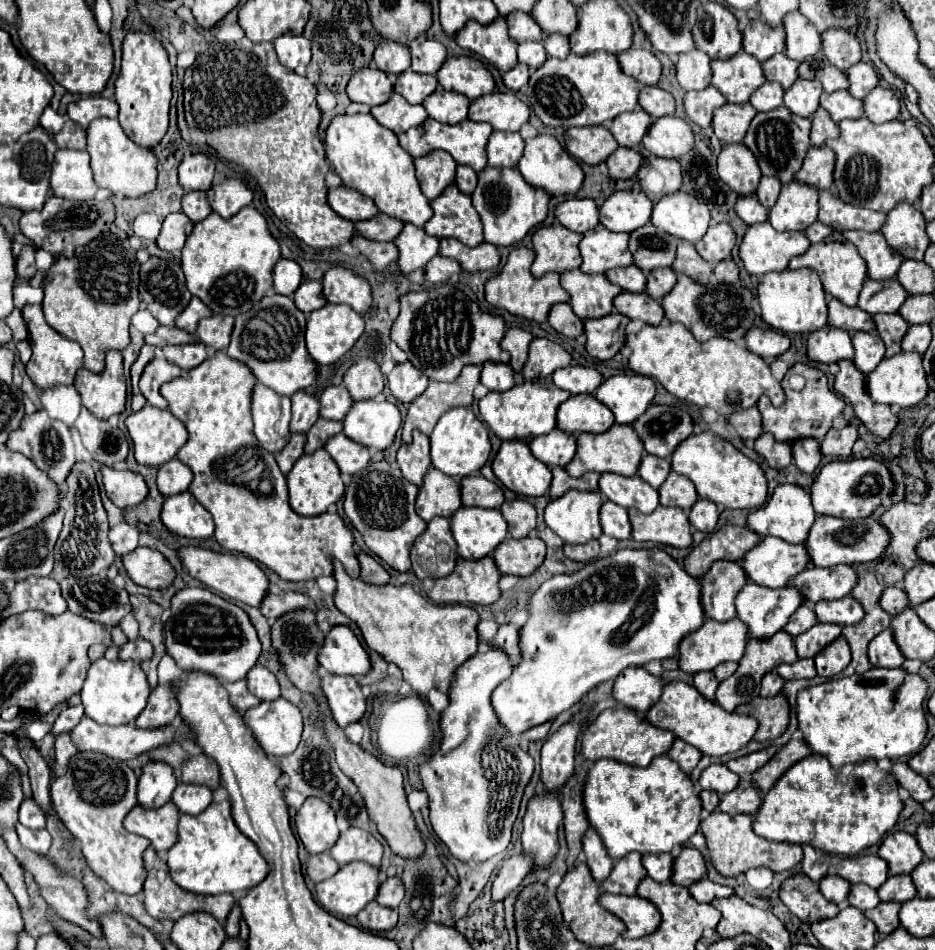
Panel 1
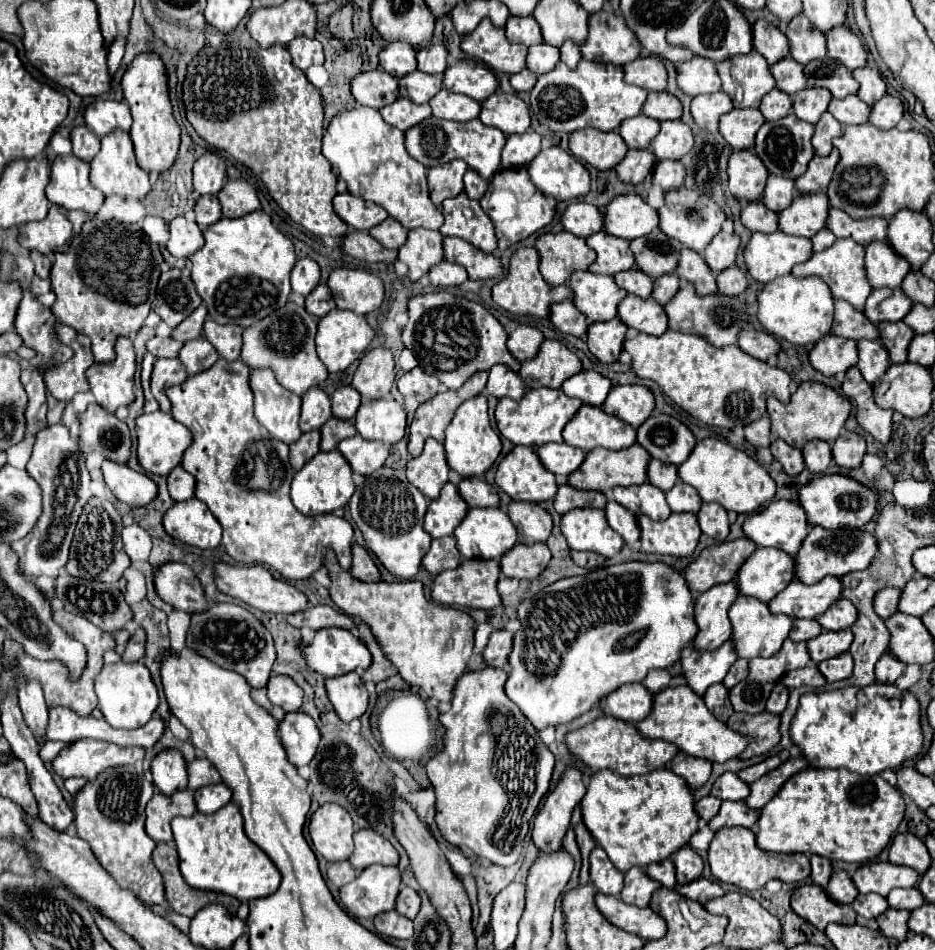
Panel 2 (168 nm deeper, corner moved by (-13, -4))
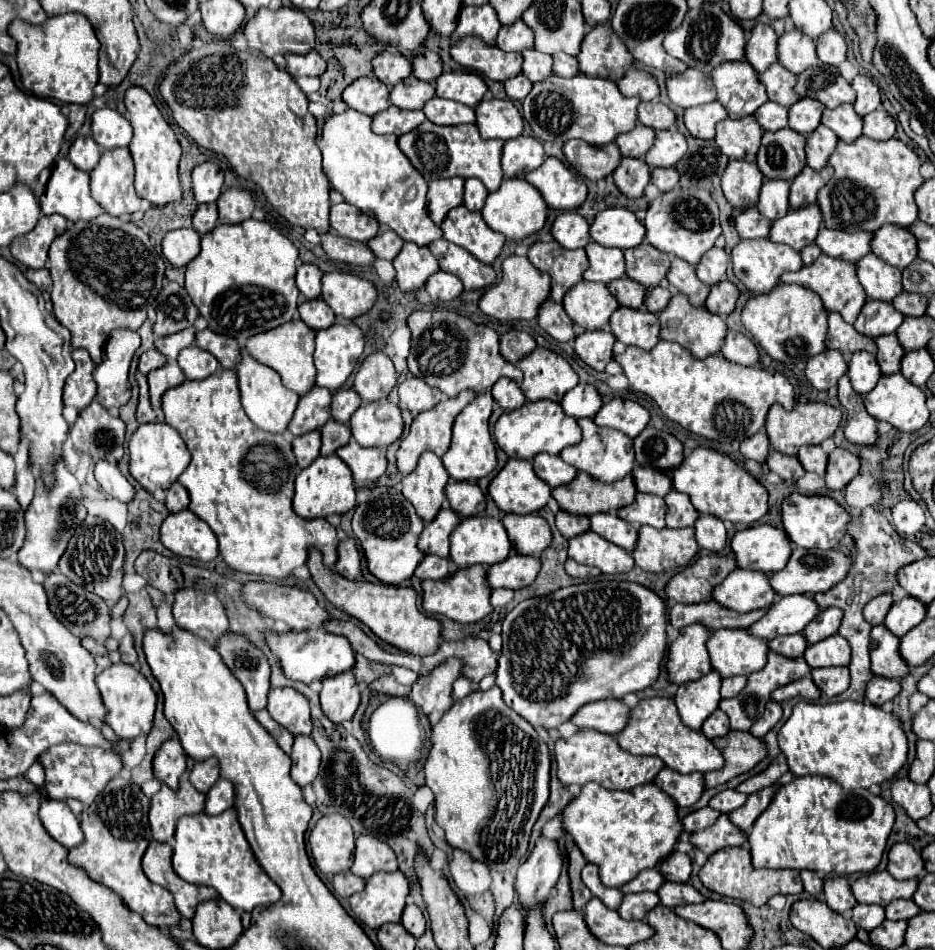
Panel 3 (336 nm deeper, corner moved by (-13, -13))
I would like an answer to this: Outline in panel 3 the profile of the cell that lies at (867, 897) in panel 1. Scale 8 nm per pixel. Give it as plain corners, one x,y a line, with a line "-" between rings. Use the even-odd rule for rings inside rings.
855,905
851,919
857,927
873,931
877,925
885,921
885,909
881,905

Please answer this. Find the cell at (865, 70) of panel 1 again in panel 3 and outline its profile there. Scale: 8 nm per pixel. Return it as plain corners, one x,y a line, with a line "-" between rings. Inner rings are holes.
857,75
853,79
853,89
857,91
857,101
855,101
857,115
865,117
867,113
881,107
881,91
879,91
877,83
871,77

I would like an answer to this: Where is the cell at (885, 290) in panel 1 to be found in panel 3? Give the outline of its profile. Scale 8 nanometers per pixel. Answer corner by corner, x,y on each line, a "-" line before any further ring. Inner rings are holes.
869,299
857,321
853,323
863,335
867,337
879,337
879,335
887,335
887,333
895,333
897,327
903,323
905,315
901,311
897,311
891,303
887,301
873,301

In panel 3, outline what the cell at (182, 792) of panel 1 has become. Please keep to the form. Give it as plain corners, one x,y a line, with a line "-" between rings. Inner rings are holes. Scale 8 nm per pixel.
219,779
207,793
205,813
207,815
219,815
231,807
233,807
233,783

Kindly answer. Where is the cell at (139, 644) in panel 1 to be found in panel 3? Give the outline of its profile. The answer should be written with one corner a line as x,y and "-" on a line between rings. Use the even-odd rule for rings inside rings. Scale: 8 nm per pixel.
127,633
121,643
119,643
119,651
121,651
121,661
129,663
133,667
137,667
137,653
135,653
135,645
133,645
133,635

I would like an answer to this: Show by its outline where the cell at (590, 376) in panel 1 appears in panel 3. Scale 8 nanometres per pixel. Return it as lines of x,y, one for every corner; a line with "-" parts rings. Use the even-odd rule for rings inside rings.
579,383
573,391
565,393
561,401
563,411
577,419
597,415
601,405
603,405
603,397
599,395
599,391
593,385
583,385
583,383

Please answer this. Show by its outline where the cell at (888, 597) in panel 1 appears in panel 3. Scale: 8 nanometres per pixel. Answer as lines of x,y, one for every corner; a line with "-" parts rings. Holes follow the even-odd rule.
883,593
883,595
871,599
871,601
865,605
863,617
865,617
871,625
881,625
883,619
885,619
885,615
887,615
887,611
889,611
889,607
891,607
891,603
893,603
891,593

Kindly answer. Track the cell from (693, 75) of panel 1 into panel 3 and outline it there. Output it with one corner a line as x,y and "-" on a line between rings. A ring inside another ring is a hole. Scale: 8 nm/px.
691,67
685,73
673,75
667,79
667,93
671,103
683,109
715,101
713,79

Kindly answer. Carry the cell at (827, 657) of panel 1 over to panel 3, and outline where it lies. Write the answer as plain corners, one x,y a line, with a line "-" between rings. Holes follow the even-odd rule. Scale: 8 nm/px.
821,667
811,669
815,685
821,689
821,693
833,697
843,693
849,687
849,669
847,667

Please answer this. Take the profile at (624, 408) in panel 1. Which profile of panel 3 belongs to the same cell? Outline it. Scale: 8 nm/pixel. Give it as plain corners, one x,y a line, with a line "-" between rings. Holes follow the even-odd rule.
615,397
599,409
593,421
599,427
611,427
629,437
637,437
649,423
649,411
635,401

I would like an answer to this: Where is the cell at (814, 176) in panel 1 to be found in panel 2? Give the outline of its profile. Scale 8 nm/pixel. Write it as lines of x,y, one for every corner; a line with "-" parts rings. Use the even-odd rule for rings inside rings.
833,150
829,156
813,156
813,160
807,166
807,172
795,180
795,190
801,194
825,192
837,166
837,160
839,160
837,150

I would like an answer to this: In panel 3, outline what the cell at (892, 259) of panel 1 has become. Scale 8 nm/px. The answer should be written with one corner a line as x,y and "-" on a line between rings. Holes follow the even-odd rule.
869,253
857,261
857,277
869,299
893,301
893,297
903,291
901,271
881,261
875,253

